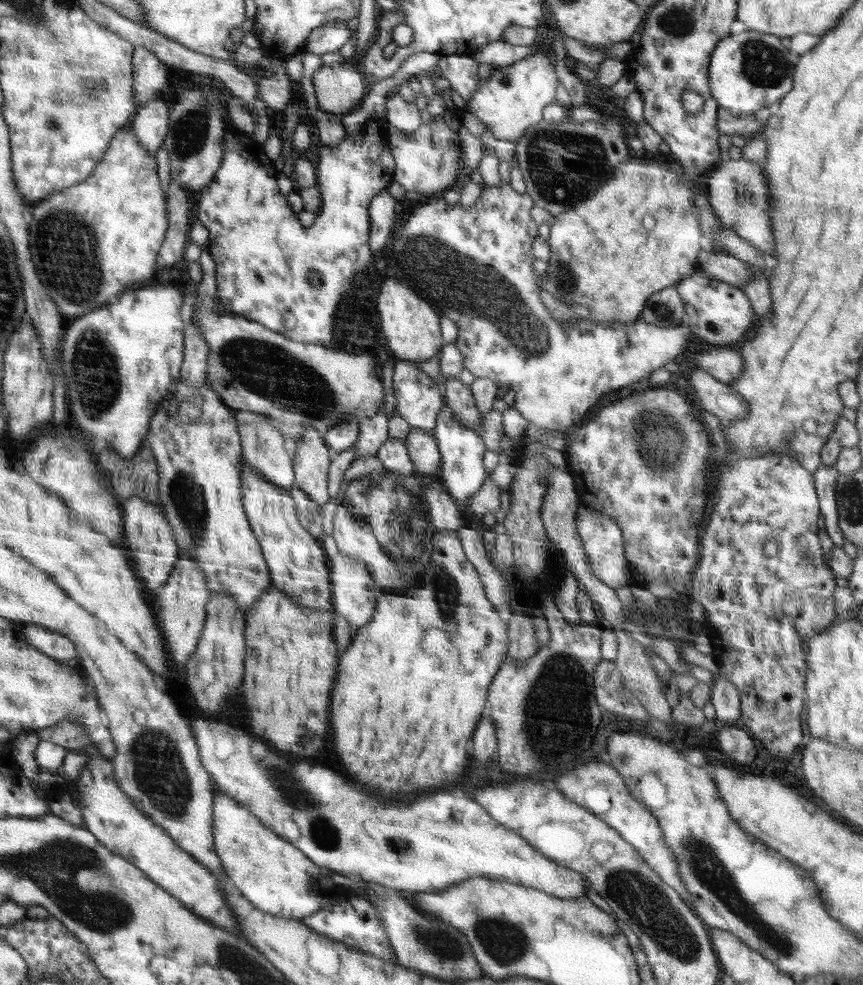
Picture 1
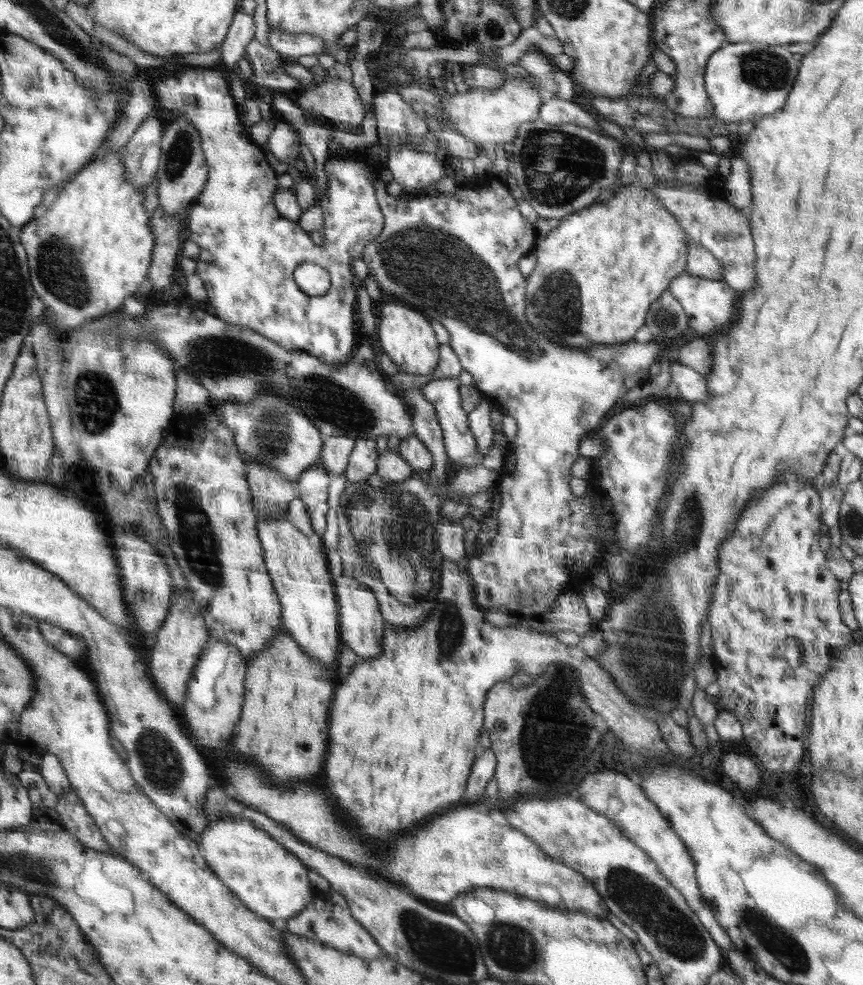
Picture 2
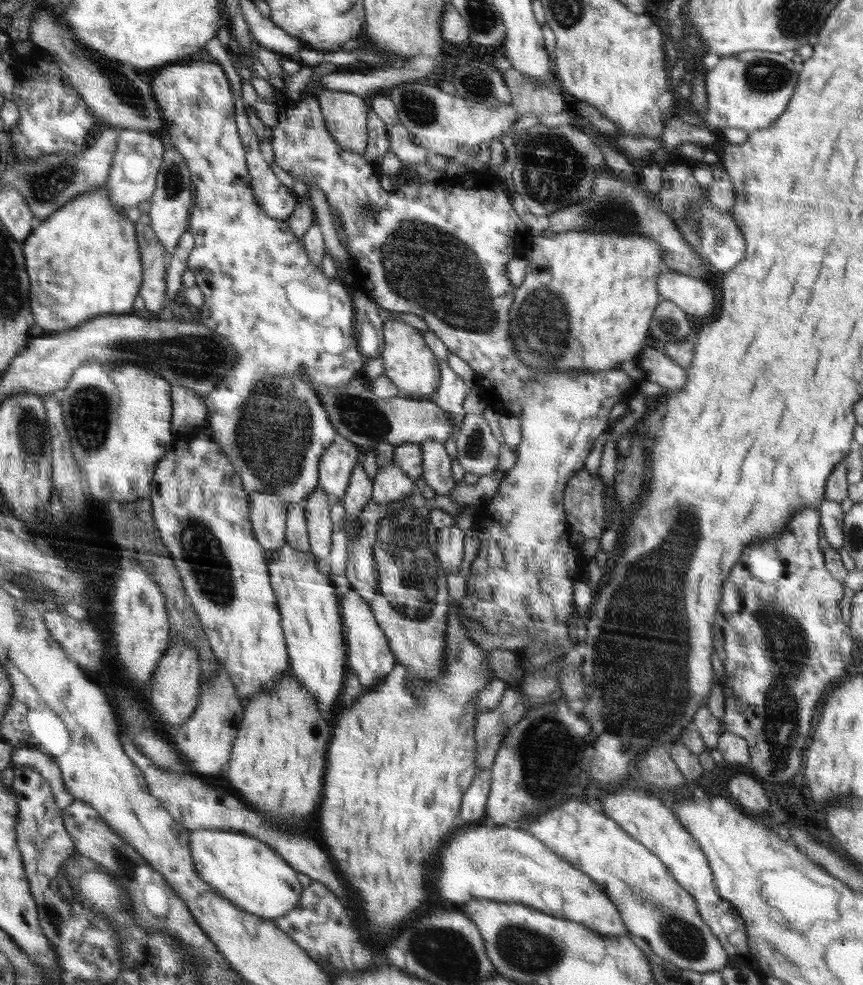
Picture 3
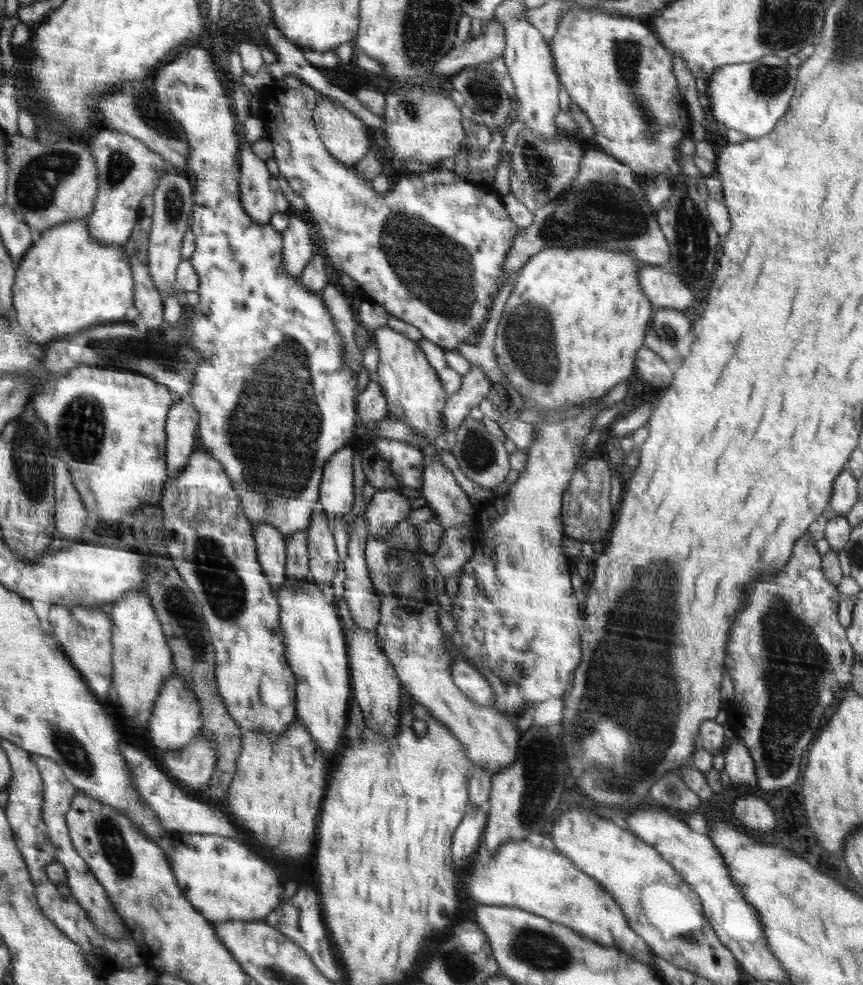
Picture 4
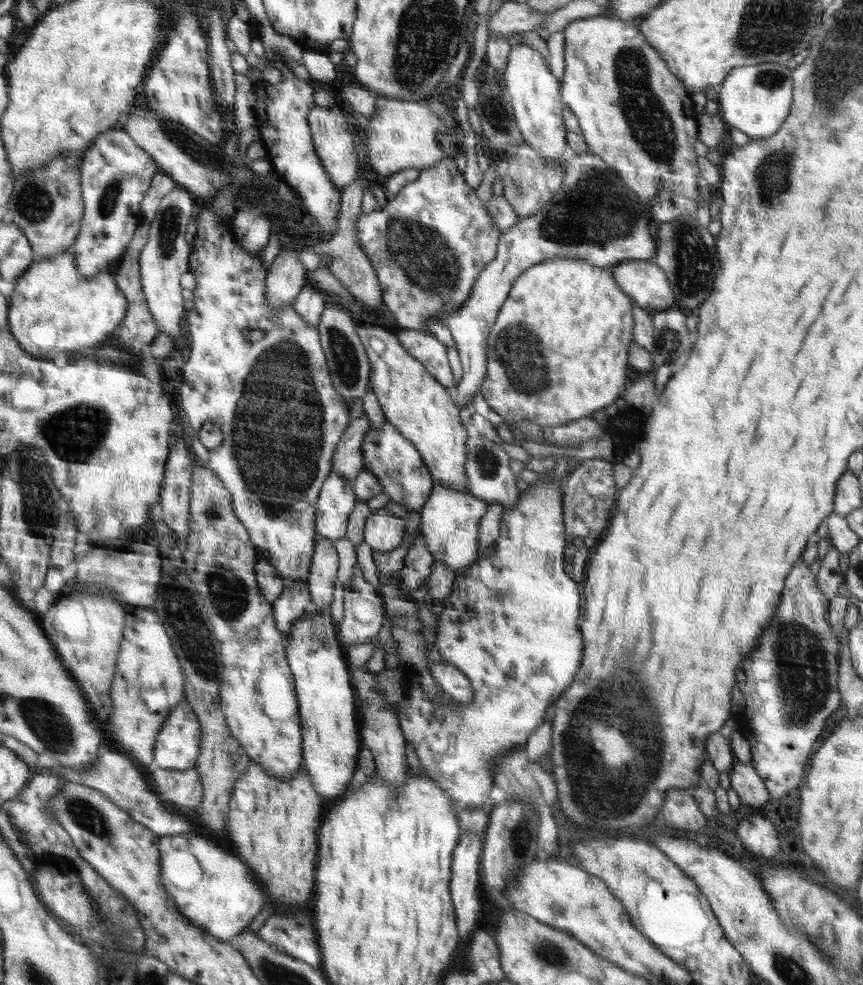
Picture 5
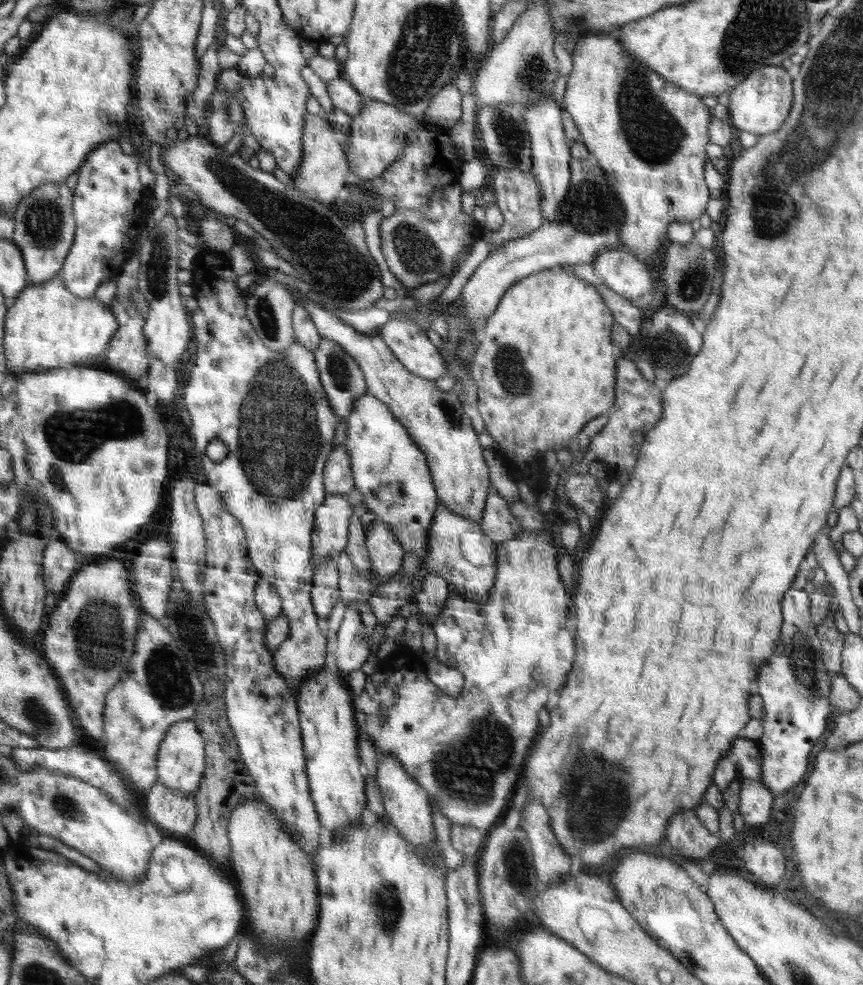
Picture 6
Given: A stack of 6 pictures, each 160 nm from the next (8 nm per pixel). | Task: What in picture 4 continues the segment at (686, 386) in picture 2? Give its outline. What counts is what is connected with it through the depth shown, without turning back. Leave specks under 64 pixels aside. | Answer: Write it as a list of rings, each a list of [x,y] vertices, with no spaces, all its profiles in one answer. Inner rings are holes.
[[[643,346],[636,353],[635,367],[646,384],[658,390],[665,390],[672,382],[675,365]]]

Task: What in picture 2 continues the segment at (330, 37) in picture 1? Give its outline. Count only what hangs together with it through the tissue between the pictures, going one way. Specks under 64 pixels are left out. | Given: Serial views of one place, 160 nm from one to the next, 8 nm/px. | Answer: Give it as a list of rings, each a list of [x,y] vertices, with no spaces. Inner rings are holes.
[[[277,28],[268,31],[270,48],[276,50],[283,58],[292,57],[294,60],[300,56],[323,54],[326,45],[325,40],[313,34],[292,34]]]

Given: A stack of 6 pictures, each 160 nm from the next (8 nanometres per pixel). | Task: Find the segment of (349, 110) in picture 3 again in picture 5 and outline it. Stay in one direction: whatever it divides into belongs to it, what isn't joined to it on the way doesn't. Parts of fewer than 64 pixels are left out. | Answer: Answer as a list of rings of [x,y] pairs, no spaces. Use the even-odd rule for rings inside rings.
[[[314,107],[308,116],[313,142],[317,146],[318,160],[324,166],[326,174],[330,176],[334,188],[339,191],[344,191],[346,186],[350,186],[350,182],[354,182],[358,174],[358,156],[356,156],[354,138],[342,113],[343,110],[339,107]]]

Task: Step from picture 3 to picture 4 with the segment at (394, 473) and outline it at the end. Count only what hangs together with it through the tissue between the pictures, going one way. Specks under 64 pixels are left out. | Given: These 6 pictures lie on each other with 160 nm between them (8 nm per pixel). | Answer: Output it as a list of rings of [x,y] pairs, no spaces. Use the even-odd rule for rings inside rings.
[[[380,489],[375,491],[372,498],[369,500],[365,509],[367,529],[369,530],[368,536],[372,535],[375,539],[387,537],[387,534],[392,530],[400,521],[408,518],[412,507],[410,501],[412,499],[406,498],[402,493],[396,489]]]

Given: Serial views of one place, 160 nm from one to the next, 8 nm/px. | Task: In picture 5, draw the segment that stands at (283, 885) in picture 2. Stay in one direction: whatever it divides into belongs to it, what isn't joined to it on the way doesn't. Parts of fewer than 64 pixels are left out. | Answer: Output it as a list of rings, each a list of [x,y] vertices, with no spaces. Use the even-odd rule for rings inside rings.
[[[190,834],[161,837],[162,880],[173,896],[178,912],[219,941],[228,942],[246,928],[266,902],[266,891],[260,886],[242,860],[220,848],[208,838]]]

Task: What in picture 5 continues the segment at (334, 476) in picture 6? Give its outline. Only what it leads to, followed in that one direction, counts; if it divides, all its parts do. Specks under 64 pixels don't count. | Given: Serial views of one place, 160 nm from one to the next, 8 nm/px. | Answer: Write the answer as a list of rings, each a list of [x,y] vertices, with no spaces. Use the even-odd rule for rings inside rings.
[[[366,415],[357,418],[348,426],[334,451],[332,472],[353,481],[362,470],[364,460],[361,452],[362,439],[369,431],[370,423]]]

